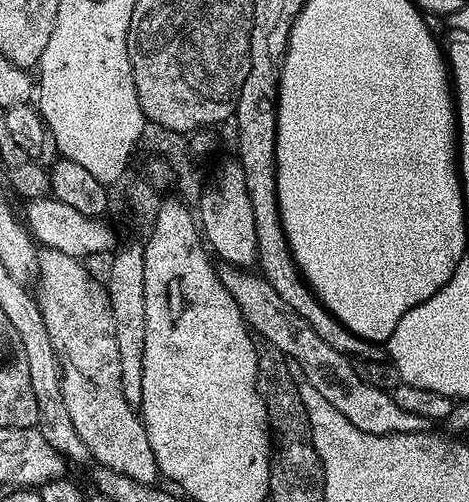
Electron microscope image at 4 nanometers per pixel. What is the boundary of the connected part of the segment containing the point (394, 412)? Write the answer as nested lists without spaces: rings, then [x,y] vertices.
[[[225,263],[217,266],[220,283],[236,299],[236,307],[240,307],[240,315],[246,320],[247,326],[261,340],[280,347],[280,351],[296,366],[301,380],[307,385],[316,387],[320,395],[344,415],[352,427],[372,435],[388,435],[389,433],[424,433],[427,432],[428,422],[420,415],[412,415],[396,404],[396,399],[387,390],[368,387],[360,375],[356,375],[354,361],[345,357],[345,352],[336,347],[328,347],[316,331],[280,295],[276,295],[276,287],[267,283],[265,277],[243,271],[237,265]]]

